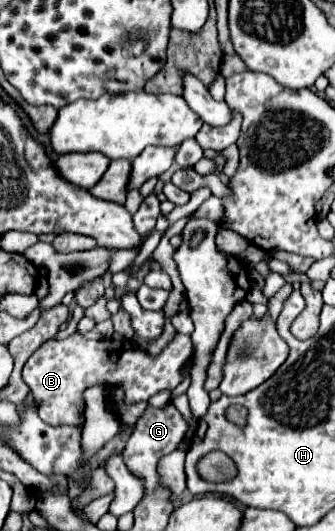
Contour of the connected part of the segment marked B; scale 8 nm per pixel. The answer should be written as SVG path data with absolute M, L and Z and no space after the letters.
M71 334L63 340L47 340L23 366L23 380L29 386L33 398L39 402L39 416L45 424L63 426L77 424L81 420L79 406L83 402L83 390L93 384L117 384L125 388L125 400L148 401L161 390L177 388L191 364L191 340L185 334L177 334L173 342L161 352L159 358L139 352L131 342L117 344L113 340L87 340L81 334Z

